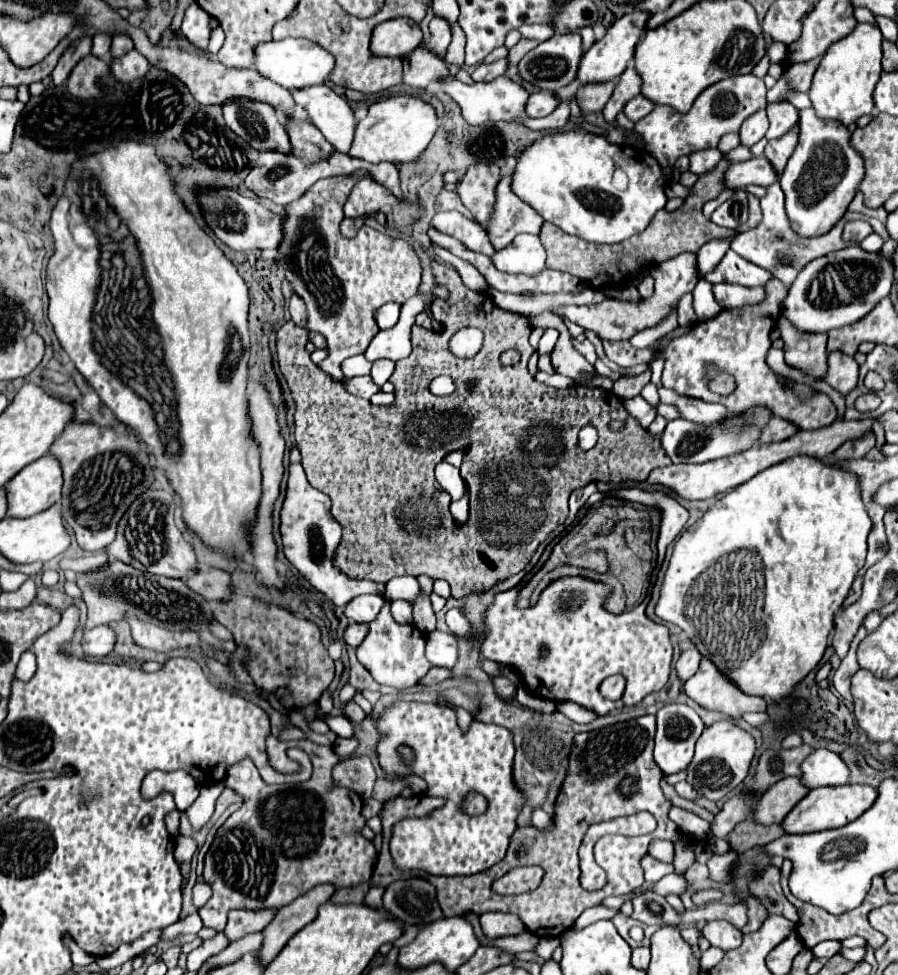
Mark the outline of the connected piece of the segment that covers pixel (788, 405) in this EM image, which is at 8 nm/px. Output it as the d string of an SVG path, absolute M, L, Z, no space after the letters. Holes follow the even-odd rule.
M773 278L767 286L767 298L757 306L741 306L741 308L729 308L721 310L711 320L701 322L697 328L693 328L689 334L675 338L667 350L661 354L665 360L663 368L663 388L671 388L681 396L699 398L705 402L729 402L731 414L745 414L749 408L761 406L769 408L773 416L793 422L799 430L815 430L823 428L835 422L837 410L827 394L815 394L809 400L799 400L789 388L781 386L781 378L765 364L765 354L771 348L769 332L773 330L779 314L781 314L781 302L787 296L787 288ZM711 358L725 358L725 372L731 374L737 382L737 388L731 396L717 396L713 394L705 384L705 368L711 362ZM683 386L691 388L683 388Z

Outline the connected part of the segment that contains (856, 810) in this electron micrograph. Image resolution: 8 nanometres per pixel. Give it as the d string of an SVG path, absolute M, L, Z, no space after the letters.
M845 784L845 786L833 786L833 788L815 788L801 800L801 804L797 804L787 814L787 818L783 820L783 828L787 834L807 834L807 832L819 832L829 828L841 828L857 820L865 810L873 806L875 800L877 800L877 788L873 786Z

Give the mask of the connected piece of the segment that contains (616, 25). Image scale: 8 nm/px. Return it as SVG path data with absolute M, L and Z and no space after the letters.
M631 12L621 16L619 20L615 20L611 24L611 28L607 30L607 34L597 40L581 58L579 64L579 72L577 72L577 80L579 82L607 82L607 80L615 80L623 74L623 70L627 68L627 64L633 60L635 54L635 46L645 30L645 24L649 20L649 12Z

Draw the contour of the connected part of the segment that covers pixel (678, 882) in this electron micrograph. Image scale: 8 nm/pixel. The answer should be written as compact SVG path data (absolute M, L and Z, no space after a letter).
M669 874L669 876L661 878L657 884L653 884L651 888L645 888L645 890L651 890L651 892L661 894L661 896L667 896L667 890L677 890L677 894L681 894L685 890L685 878L677 876L677 874Z

